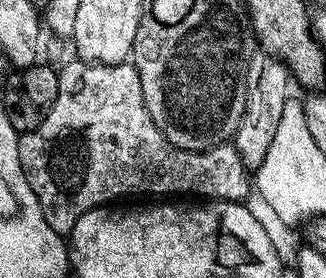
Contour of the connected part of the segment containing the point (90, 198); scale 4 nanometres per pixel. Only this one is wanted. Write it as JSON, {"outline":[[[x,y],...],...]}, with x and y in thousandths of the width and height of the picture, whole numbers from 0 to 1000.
{"outline":[[[221,212],[221,223],[196,252],[187,245],[178,263],[178,342],[166,356],[153,399],[129,428],[129,442],[113,464],[61,493],[61,597],[80,629],[86,669],[104,687],[110,723],[129,745],[129,773],[141,788],[141,802],[153,802],[160,827],[187,845],[218,842],[227,802],[239,802],[239,788],[264,759],[340,741],[347,734],[340,723],[356,723],[365,709],[528,716],[537,712],[528,709],[537,694],[592,694],[601,705],[592,712],[601,716],[745,727],[761,680],[767,694],[767,615],[742,586],[721,518],[672,522],[663,536],[638,536],[629,550],[574,550],[546,529],[534,529],[497,486],[497,471],[485,471],[485,457],[472,457],[472,428],[460,428],[460,399],[448,399],[448,371],[436,356],[436,299],[423,284],[423,255],[417,237],[402,227],[301,234],[242,212]]]}

